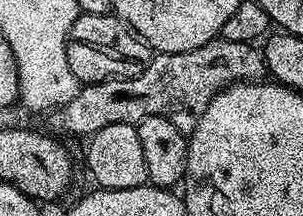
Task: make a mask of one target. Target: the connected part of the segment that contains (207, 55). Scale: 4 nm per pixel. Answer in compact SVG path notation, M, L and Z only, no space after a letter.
M215 40L200 48L192 48L192 52L158 54L151 57L146 71L139 74L137 78L113 78L107 82L92 82L83 85L76 97L68 100L68 104L61 107L62 126L70 134L89 136L100 132L100 128L108 128L108 124L124 124L125 122L137 124L140 120L144 120L144 116L164 116L172 120L176 128L189 132L194 129L194 125L198 123L198 117L205 112L208 104L212 104L214 97L226 86L254 84L265 79L267 74L263 51L249 42Z

